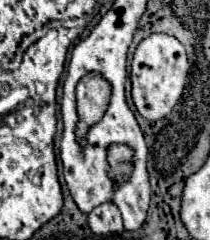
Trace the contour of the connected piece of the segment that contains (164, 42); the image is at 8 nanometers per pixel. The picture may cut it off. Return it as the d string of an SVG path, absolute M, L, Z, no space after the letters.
M150 34L148 38L144 38L134 52L129 77L132 85L132 102L140 116L150 122L166 118L184 92L188 70L190 60L186 56L186 50L174 36Z

